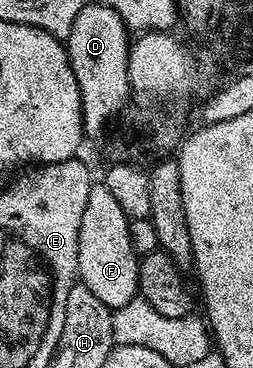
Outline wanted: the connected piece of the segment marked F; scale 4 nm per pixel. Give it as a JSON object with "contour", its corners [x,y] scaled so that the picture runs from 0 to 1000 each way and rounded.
{"contour":[[[368,500],[356,535],[340,543],[340,568],[324,576],[324,620],[308,620],[308,755],[403,826],[419,826],[443,845],[514,826],[545,807],[553,785],[553,701],[530,685],[530,663],[514,652],[510,587],[466,554],[466,541],[435,511],[407,500]]]}

